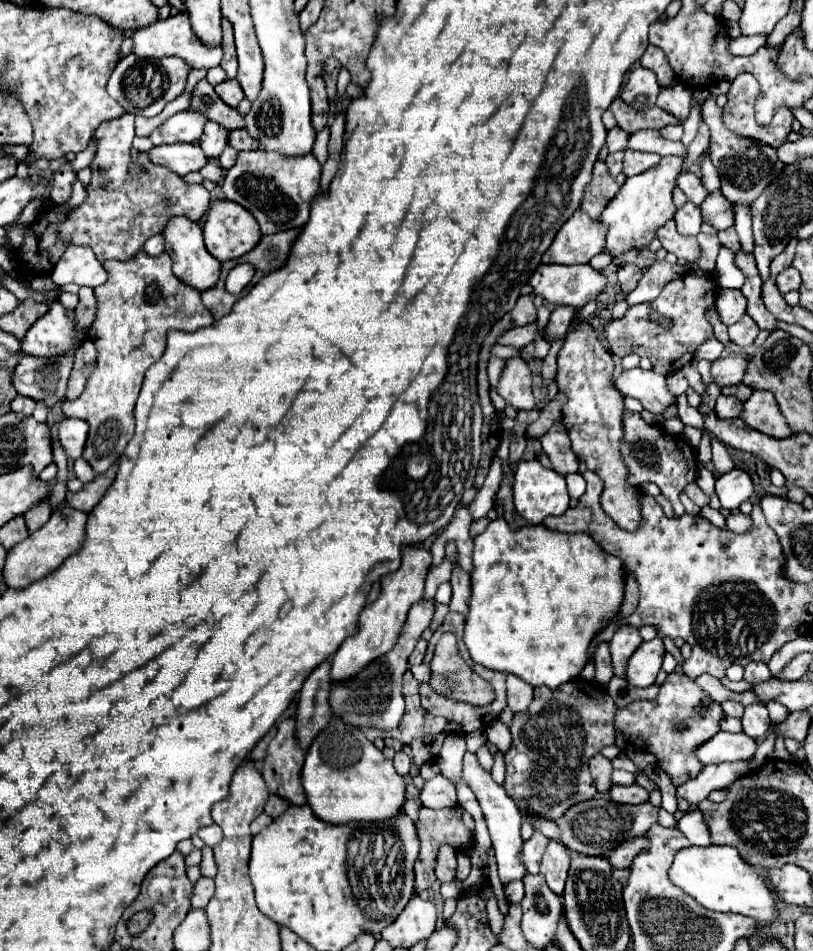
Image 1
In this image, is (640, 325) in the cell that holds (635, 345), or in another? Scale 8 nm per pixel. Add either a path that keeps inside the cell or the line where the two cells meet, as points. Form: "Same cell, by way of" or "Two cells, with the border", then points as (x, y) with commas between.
Same cell, by way of (636, 335)

